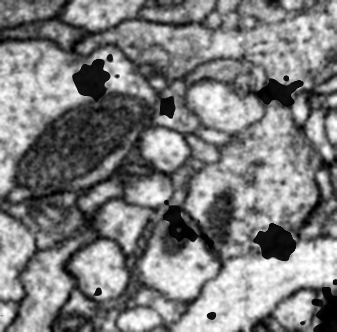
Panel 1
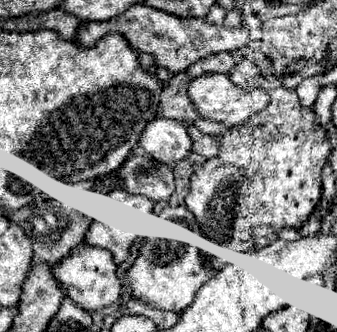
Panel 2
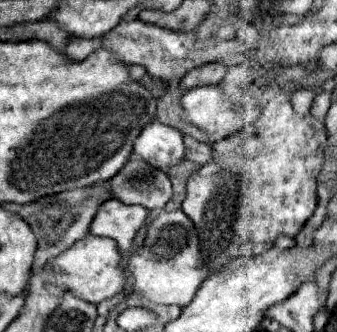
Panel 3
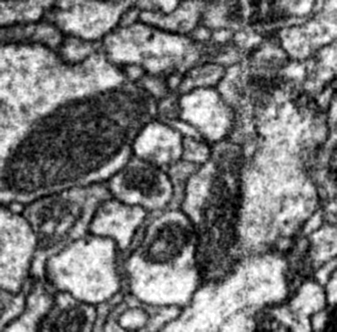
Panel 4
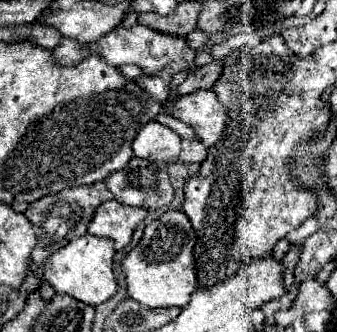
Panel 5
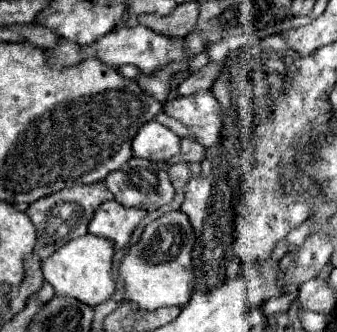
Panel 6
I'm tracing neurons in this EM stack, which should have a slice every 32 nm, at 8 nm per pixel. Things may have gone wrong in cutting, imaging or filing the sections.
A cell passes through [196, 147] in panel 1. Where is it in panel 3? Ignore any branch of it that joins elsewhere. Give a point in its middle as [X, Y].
[198, 152]

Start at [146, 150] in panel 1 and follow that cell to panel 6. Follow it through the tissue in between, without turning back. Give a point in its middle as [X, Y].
[153, 141]

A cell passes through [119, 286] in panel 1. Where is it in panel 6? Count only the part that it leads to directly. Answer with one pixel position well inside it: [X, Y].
[81, 270]

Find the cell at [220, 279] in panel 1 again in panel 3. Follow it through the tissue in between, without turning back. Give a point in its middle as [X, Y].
[231, 304]

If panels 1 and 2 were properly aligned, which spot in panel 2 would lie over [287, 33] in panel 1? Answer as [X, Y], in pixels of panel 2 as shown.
[292, 25]

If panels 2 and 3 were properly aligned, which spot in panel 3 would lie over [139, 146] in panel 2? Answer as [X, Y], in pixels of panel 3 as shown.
[135, 152]

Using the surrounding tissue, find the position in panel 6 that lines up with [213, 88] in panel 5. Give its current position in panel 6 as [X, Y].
[213, 88]

